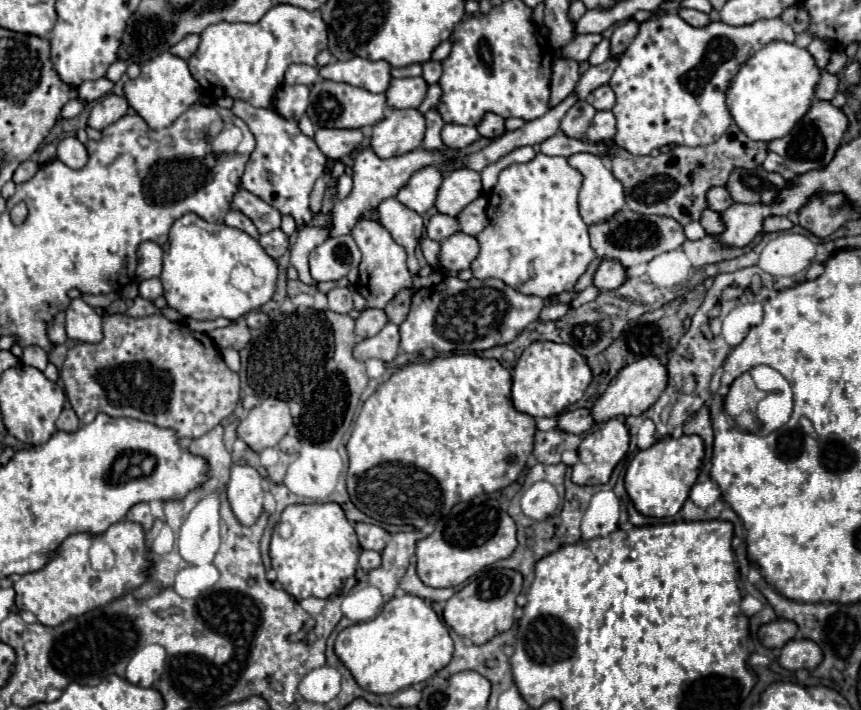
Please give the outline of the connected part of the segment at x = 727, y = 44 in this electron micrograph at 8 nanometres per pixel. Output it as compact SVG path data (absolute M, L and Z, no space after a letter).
M668 12L658 20L648 20L640 24L638 36L620 56L620 64L610 78L610 88L616 94L616 104L612 114L616 116L616 136L614 142L632 154L650 154L654 148L664 144L684 144L684 146L704 146L716 142L730 126L732 116L726 106L726 90L736 76L736 72L748 62L748 58L764 48L768 42L784 40L794 42L794 30L780 18L758 20L748 26L728 26L724 22L710 22L704 28L694 28L684 22L676 12Z

